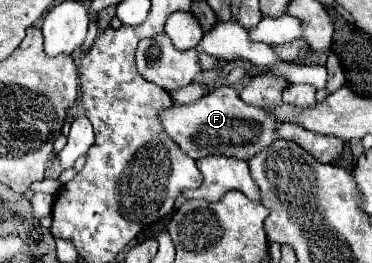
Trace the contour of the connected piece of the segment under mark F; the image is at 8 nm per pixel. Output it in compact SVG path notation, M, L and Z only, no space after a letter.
M221 86L193 104L173 104L171 108L165 108L163 112L159 112L159 122L163 124L171 140L181 146L183 154L191 156L193 160L211 154L249 160L275 140L277 126L277 120L273 120L271 114L245 104L231 86Z

